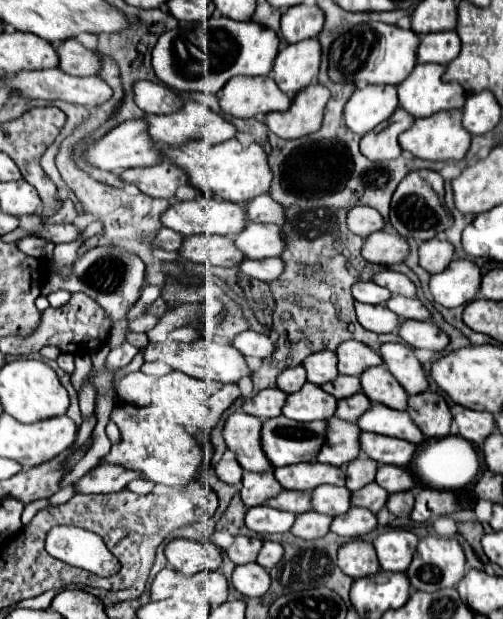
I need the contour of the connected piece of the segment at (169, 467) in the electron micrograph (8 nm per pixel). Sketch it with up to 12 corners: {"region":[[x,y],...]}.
{"region":[[121,402],[121,440],[103,462],[145,480],[183,486],[197,478],[201,448],[157,406]]}

